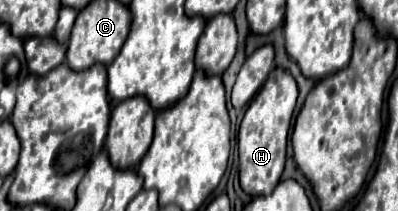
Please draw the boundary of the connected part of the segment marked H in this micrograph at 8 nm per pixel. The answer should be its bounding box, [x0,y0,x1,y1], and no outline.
[237,67,297,195]

